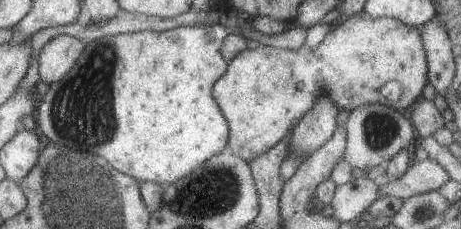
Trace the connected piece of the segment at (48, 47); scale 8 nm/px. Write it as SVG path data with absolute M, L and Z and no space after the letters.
M68 34L52 38L42 49L40 81L51 86L65 79L86 51L88 42Z

